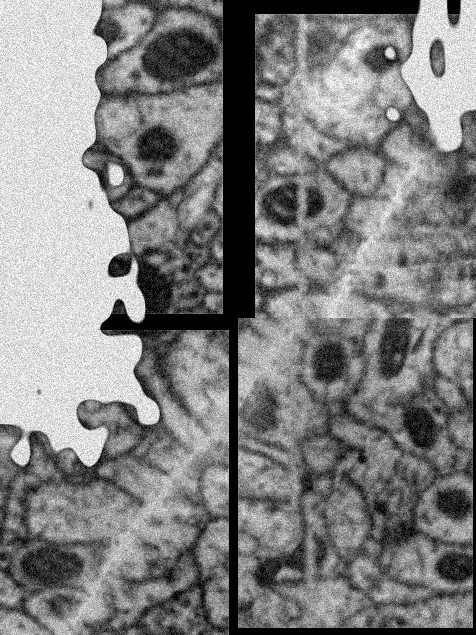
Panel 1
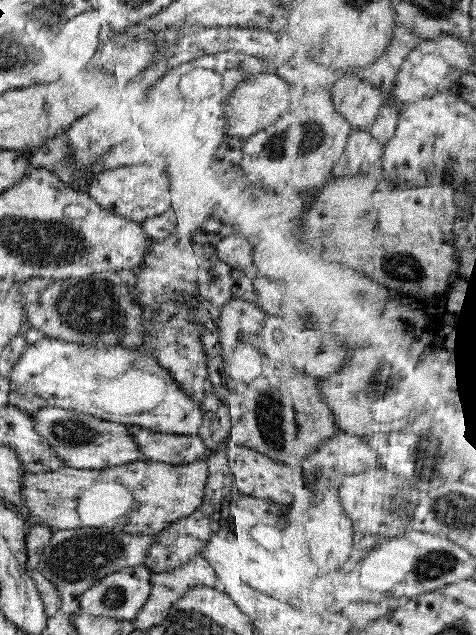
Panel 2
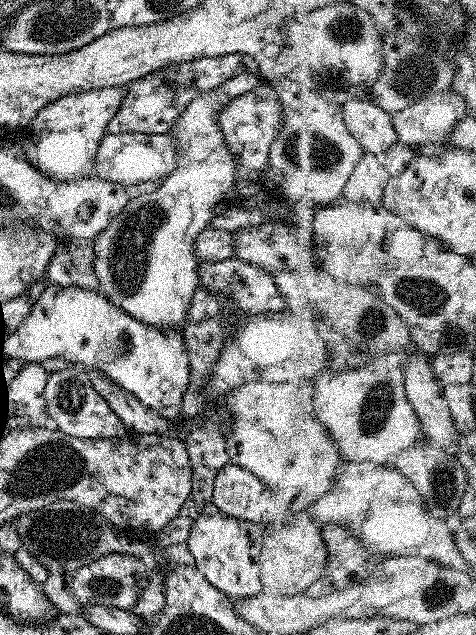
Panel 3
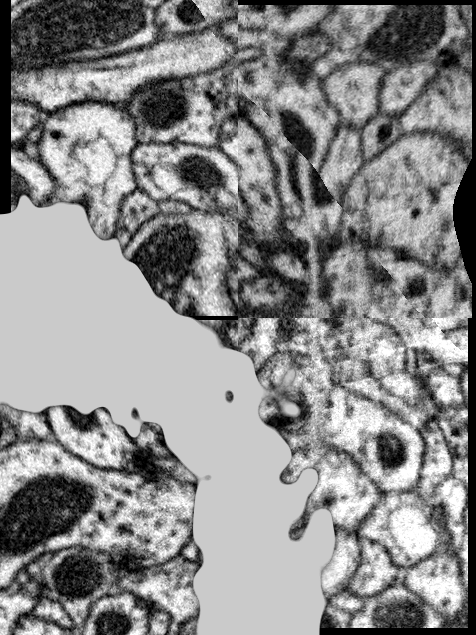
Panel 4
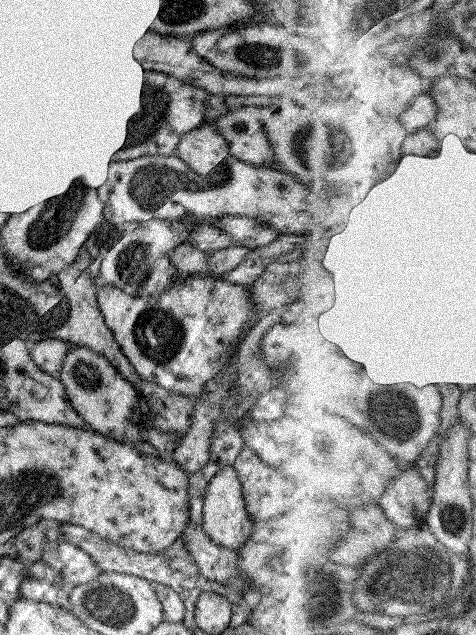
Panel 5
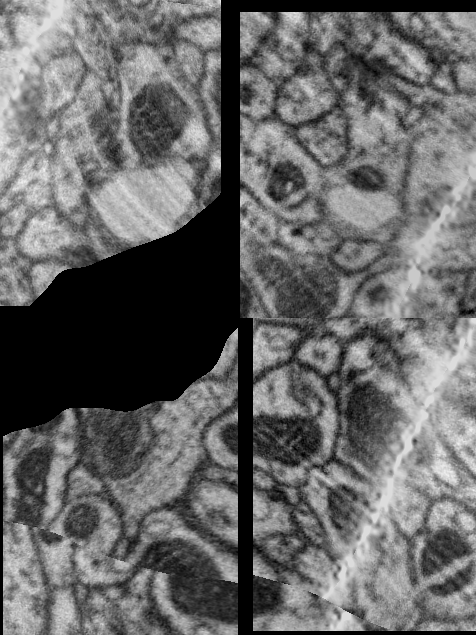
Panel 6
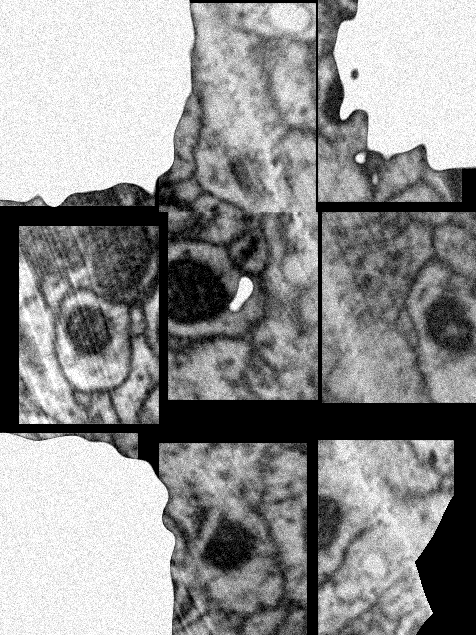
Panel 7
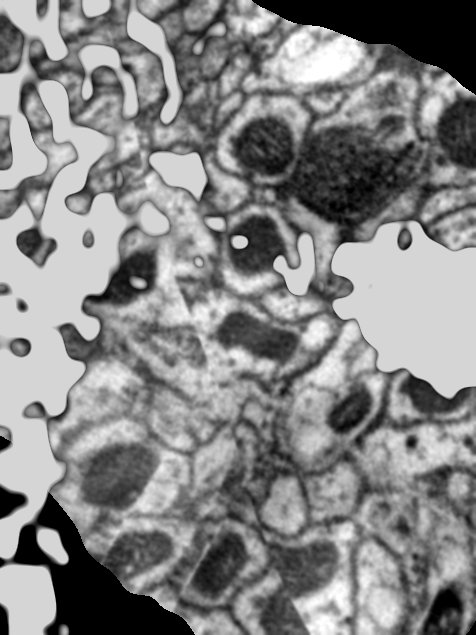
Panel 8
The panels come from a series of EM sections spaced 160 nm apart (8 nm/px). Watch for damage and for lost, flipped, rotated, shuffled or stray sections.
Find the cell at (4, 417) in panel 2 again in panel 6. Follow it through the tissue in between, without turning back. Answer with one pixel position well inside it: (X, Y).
(81, 483)

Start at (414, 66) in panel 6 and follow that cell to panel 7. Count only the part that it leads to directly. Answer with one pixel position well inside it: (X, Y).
(145, 371)

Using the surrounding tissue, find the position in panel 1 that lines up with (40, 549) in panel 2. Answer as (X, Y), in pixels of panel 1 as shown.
(2, 555)

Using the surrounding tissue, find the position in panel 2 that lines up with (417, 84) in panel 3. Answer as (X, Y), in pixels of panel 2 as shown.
(408, 42)

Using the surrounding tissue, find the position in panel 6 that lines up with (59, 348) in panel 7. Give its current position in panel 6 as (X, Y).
(53, 521)

